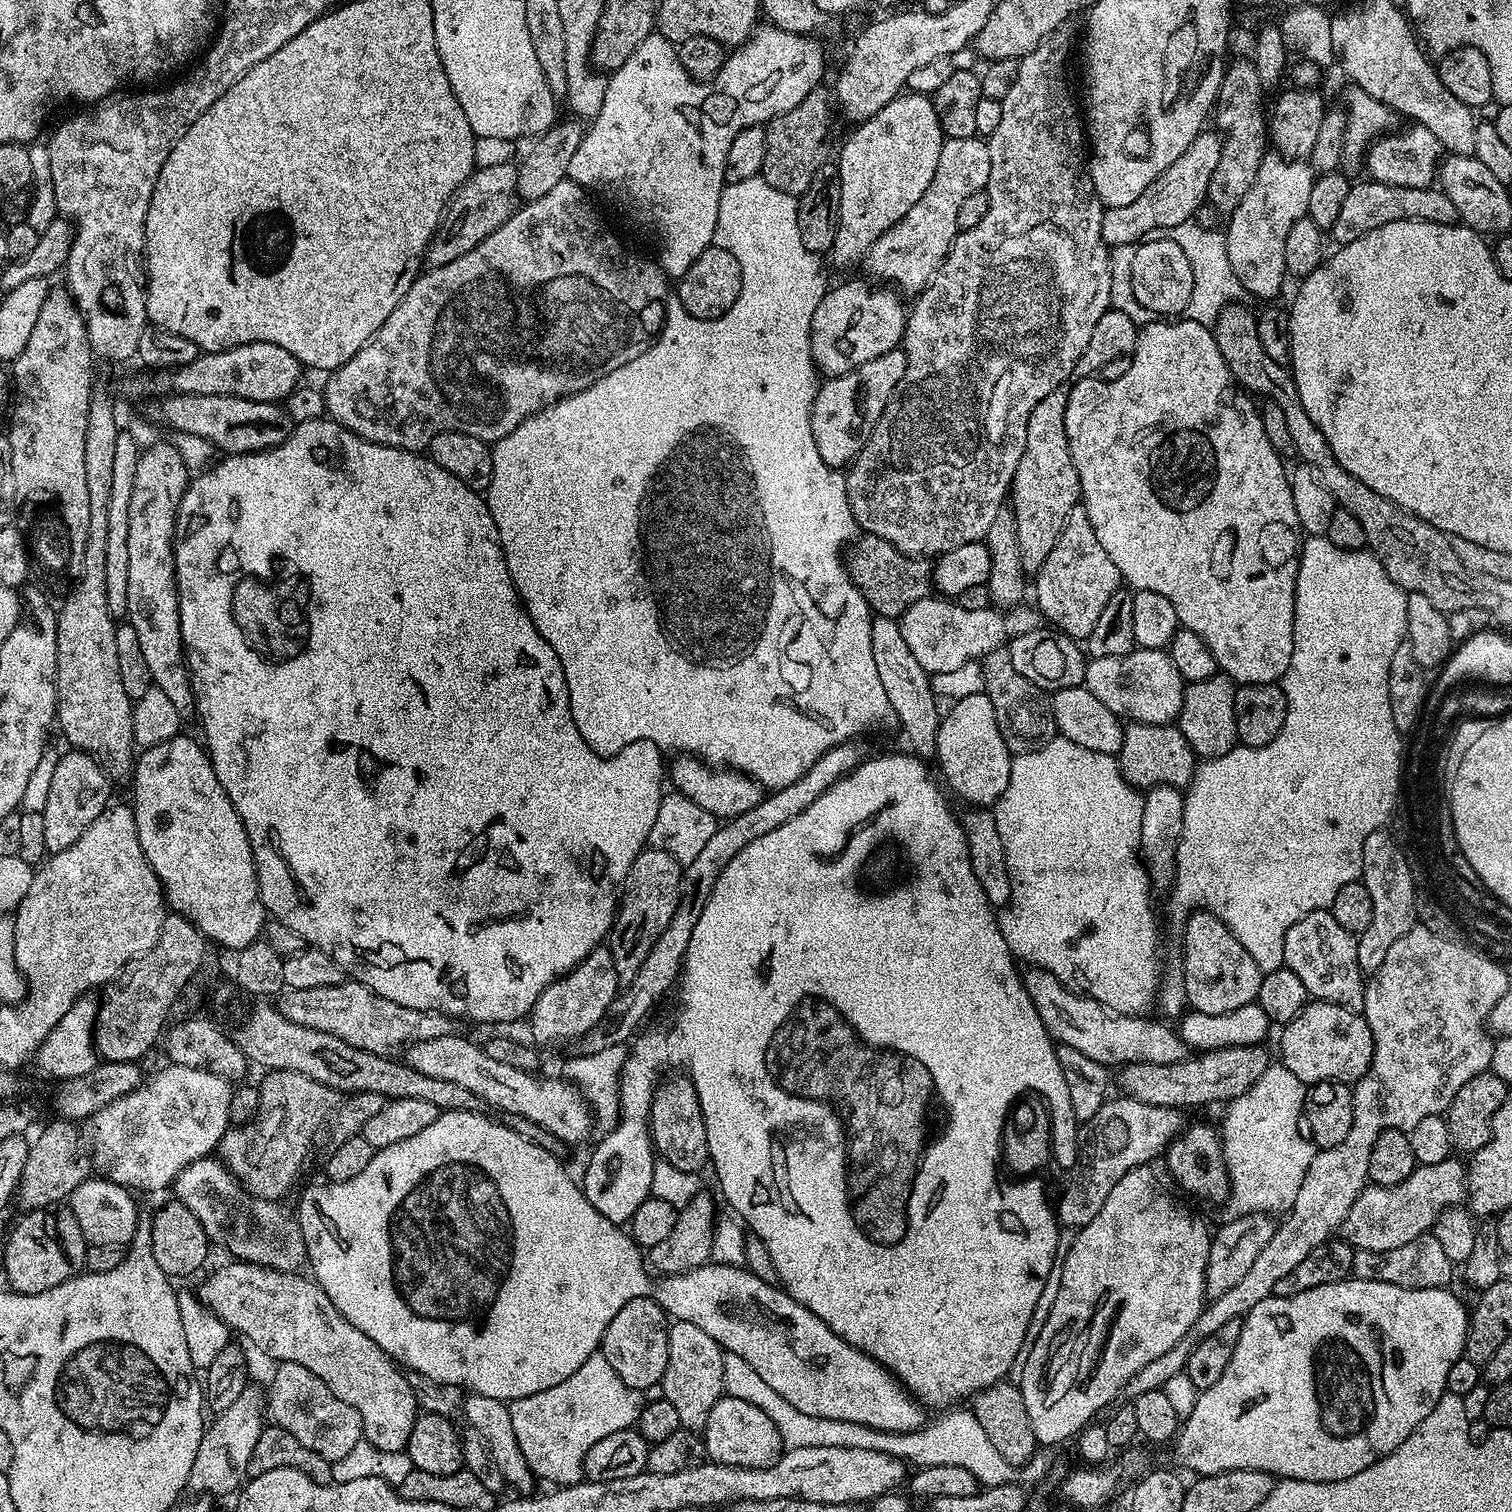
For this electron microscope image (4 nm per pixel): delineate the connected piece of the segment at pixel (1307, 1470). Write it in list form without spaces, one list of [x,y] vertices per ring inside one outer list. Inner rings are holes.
[[[1349,1278],[1347,1280],[1339,1280],[1330,1286],[1314,1286],[1314,1290],[1306,1290],[1302,1294],[1294,1294],[1293,1296],[1267,1296],[1262,1302],[1258,1302],[1258,1306],[1254,1306],[1254,1310],[1250,1310],[1248,1315],[1242,1320],[1242,1334],[1238,1334],[1238,1346],[1234,1346],[1234,1358],[1230,1358],[1230,1366],[1226,1366],[1226,1370],[1222,1370],[1222,1378],[1218,1378],[1218,1382],[1214,1382],[1214,1386],[1203,1389],[1197,1395],[1194,1402],[1194,1410],[1190,1410],[1190,1414],[1183,1417],[1180,1425],[1180,1431],[1175,1437],[1176,1444],[1176,1460],[1184,1468],[1189,1468],[1192,1474],[1196,1476],[1209,1476],[1210,1474],[1222,1474],[1229,1472],[1231,1468],[1234,1470],[1258,1470],[1259,1472],[1269,1472],[1273,1478],[1283,1478],[1286,1480],[1305,1480],[1306,1482],[1338,1482],[1350,1478],[1354,1474],[1358,1474],[1362,1470],[1366,1470],[1366,1466],[1370,1466],[1374,1462],[1381,1460],[1386,1454],[1393,1452],[1398,1446],[1402,1446],[1402,1442],[1406,1442],[1406,1438],[1410,1438],[1410,1434],[1414,1434],[1414,1430],[1418,1426],[1418,1422],[1422,1422],[1422,1418],[1426,1418],[1426,1414],[1430,1414],[1430,1410],[1434,1410],[1434,1406],[1438,1406],[1438,1398],[1442,1398],[1446,1391],[1446,1374],[1450,1374],[1450,1366],[1454,1366],[1454,1362],[1458,1362],[1464,1356],[1464,1343],[1466,1342],[1466,1334],[1468,1333],[1468,1317],[1469,1309],[1464,1308],[1464,1304],[1458,1297],[1452,1293],[1451,1287],[1446,1288],[1403,1288],[1402,1286],[1394,1286],[1390,1282],[1370,1282],[1369,1280],[1357,1280]]]

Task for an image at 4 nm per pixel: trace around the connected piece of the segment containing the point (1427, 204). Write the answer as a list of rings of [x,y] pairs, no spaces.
[[[1371,178],[1353,183],[1346,199],[1330,230],[1330,236],[1336,239],[1337,245],[1354,242],[1354,238],[1362,238],[1362,234],[1370,234],[1370,230],[1378,230],[1378,226],[1386,226],[1386,222],[1438,222],[1439,224],[1455,224],[1460,220],[1458,210],[1454,210],[1454,202],[1446,198],[1439,187],[1415,188],[1414,186],[1390,186]]]

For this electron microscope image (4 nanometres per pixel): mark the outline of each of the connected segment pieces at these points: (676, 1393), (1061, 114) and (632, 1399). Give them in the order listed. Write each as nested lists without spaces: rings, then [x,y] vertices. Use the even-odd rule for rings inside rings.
[[[686,1326],[686,1340],[668,1340],[668,1361],[666,1362],[666,1374],[662,1381],[663,1399],[669,1400],[674,1410],[678,1410],[678,1422],[682,1428],[690,1432],[700,1432],[706,1426],[706,1418],[710,1418],[710,1406],[718,1402],[725,1395],[722,1382],[722,1370],[724,1369],[724,1357],[726,1353],[710,1334],[706,1334],[699,1326]]]
[[[1061,26],[1052,32],[1034,50],[1030,50],[1018,60],[1018,78],[1014,78],[1014,86],[1010,86],[1010,94],[1000,101],[1002,119],[998,130],[987,137],[990,150],[990,178],[988,179],[988,209],[978,226],[966,228],[956,233],[954,242],[948,251],[948,257],[934,274],[932,283],[915,297],[916,305],[911,305],[908,321],[904,327],[902,347],[906,354],[906,374],[902,374],[902,382],[890,398],[882,418],[876,429],[870,434],[866,446],[856,459],[852,461],[846,472],[848,481],[848,501],[850,510],[856,519],[857,529],[869,536],[886,538],[890,546],[908,556],[935,558],[943,552],[954,550],[954,546],[966,546],[966,542],[981,542],[984,535],[994,523],[998,510],[1005,507],[1010,496],[1012,479],[1018,470],[1018,462],[1022,462],[1022,454],[1026,450],[1026,426],[1030,422],[1030,414],[1046,394],[1065,383],[1064,379],[1075,373],[1078,358],[1082,358],[1082,350],[1086,350],[1090,342],[1090,334],[1094,334],[1094,326],[1098,326],[1098,318],[1112,308],[1110,294],[1110,274],[1112,261],[1109,245],[1102,238],[1102,218],[1106,205],[1098,198],[1094,190],[1091,171],[1084,168],[1086,160],[1086,128],[1078,111],[1078,100],[1072,97],[1068,89],[1068,59],[1072,56],[1071,27]]]
[[[597,1350],[566,1378],[566,1382],[558,1382],[558,1386],[550,1386],[550,1390],[538,1390],[538,1394],[530,1394],[530,1398],[518,1398],[510,1404],[510,1426],[514,1426],[514,1438],[518,1438],[518,1446],[522,1454],[526,1454],[526,1462],[532,1475],[541,1481],[549,1480],[552,1486],[578,1484],[585,1479],[584,1466],[588,1459],[588,1451],[606,1434],[618,1434],[618,1430],[633,1427],[639,1421],[642,1407],[641,1389],[626,1386],[618,1374],[614,1374],[614,1366],[606,1362],[603,1352]]]

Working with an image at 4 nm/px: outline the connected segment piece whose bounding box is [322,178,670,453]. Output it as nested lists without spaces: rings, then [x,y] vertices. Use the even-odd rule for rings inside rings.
[[[565,178],[558,182],[558,186],[554,186],[554,190],[542,194],[542,198],[521,203],[505,224],[498,226],[494,234],[478,242],[474,250],[466,250],[462,258],[454,258],[454,262],[446,262],[446,266],[421,271],[402,302],[394,306],[394,314],[390,314],[390,318],[382,322],[382,326],[369,338],[366,346],[362,346],[362,350],[358,350],[354,358],[347,360],[325,379],[328,381],[322,384],[322,391],[327,415],[363,440],[382,446],[394,446],[407,452],[419,453],[427,449],[430,438],[443,432],[461,432],[479,440],[495,442],[506,438],[506,434],[526,422],[526,418],[530,418],[535,412],[548,408],[565,396],[581,392],[598,378],[618,370],[618,366],[634,362],[638,354],[645,352],[656,341],[664,327],[670,280],[655,259],[647,260],[646,257],[624,248],[623,242],[610,229],[604,228],[595,206],[588,201],[588,196],[589,193],[581,184]]]

